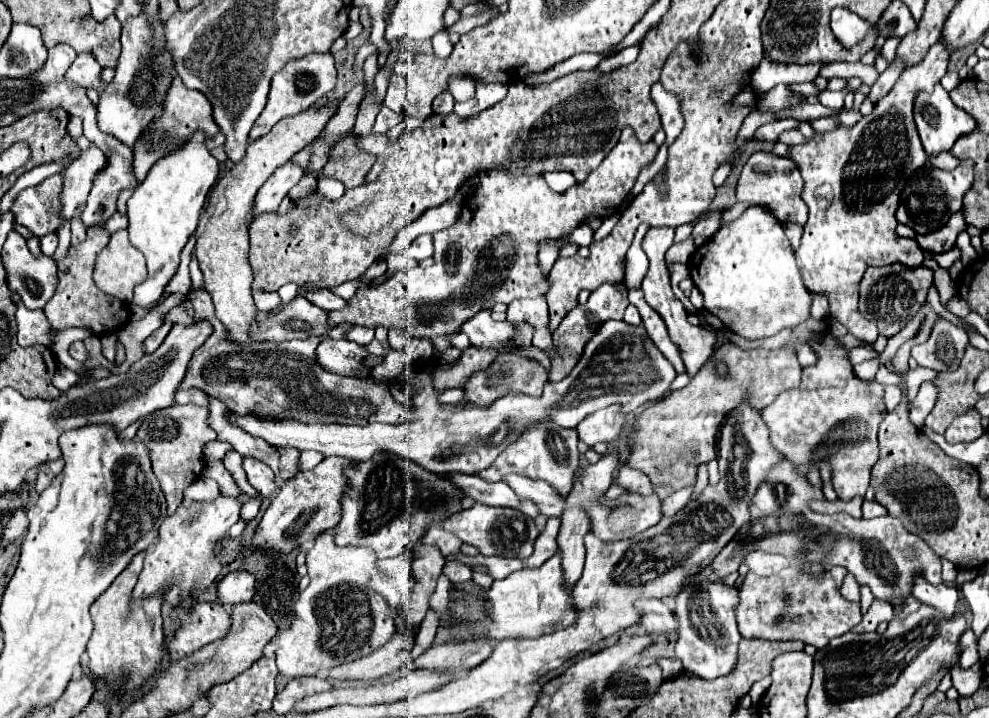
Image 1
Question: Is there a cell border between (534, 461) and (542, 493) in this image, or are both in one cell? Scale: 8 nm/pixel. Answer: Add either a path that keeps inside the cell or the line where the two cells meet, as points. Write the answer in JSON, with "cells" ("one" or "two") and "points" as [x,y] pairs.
{"cells":"two","points":[[503,481],[503,477],[507,473],[518,473],[531,479],[549,482],[562,496],[567,496]]}

